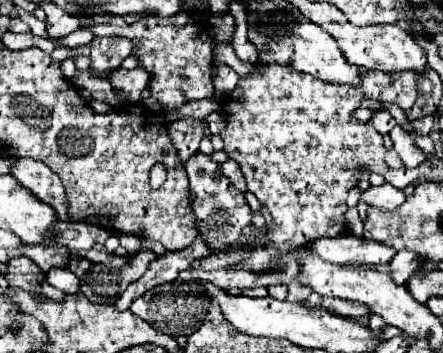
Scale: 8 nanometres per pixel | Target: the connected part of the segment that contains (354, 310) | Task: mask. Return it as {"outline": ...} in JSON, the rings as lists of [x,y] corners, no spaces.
{"outline":[[[322,298],[322,308],[344,318],[360,318],[360,322],[370,314],[370,308],[362,306],[362,302],[350,302],[342,298]]]}

